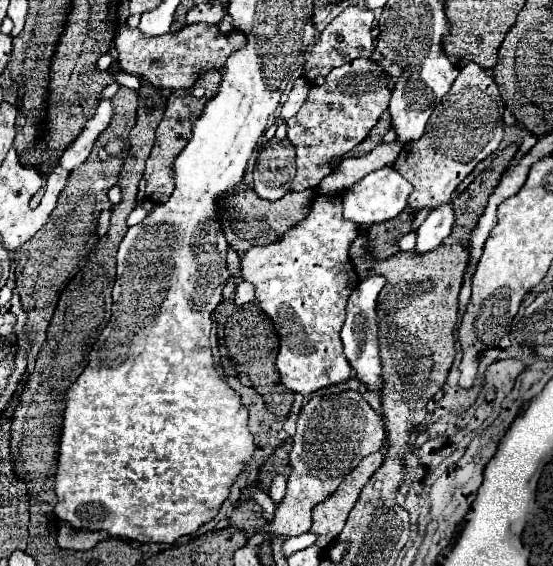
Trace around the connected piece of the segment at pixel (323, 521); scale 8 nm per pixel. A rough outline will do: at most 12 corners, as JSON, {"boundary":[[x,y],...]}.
{"boundary":[[364,457],[328,499],[314,507],[316,545],[340,535],[362,487],[382,465]]}

